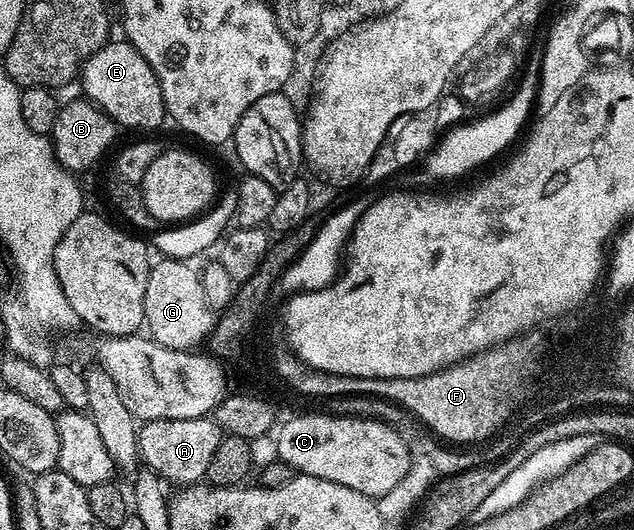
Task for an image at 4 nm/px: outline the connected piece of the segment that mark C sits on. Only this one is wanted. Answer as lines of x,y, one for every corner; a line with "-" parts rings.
304,413
282,425
274,433
278,443
278,458
297,474
305,473
318,479
349,485
354,487
354,491
362,491
373,499
383,496
404,477
404,456
408,453
408,445
402,438
396,437
391,424
380,428
364,415
335,417
332,413

